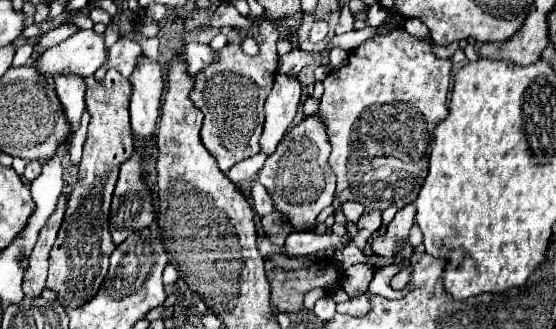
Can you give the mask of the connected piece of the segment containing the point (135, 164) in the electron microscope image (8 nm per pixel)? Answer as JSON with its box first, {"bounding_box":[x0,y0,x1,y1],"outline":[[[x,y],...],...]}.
{"bounding_box":[109,153,153,245],"outline":[[[133,153],[129,161],[121,165],[117,187],[113,193],[109,227],[115,245],[121,245],[133,231],[139,231],[153,223],[153,203],[141,183],[141,155]]]}

